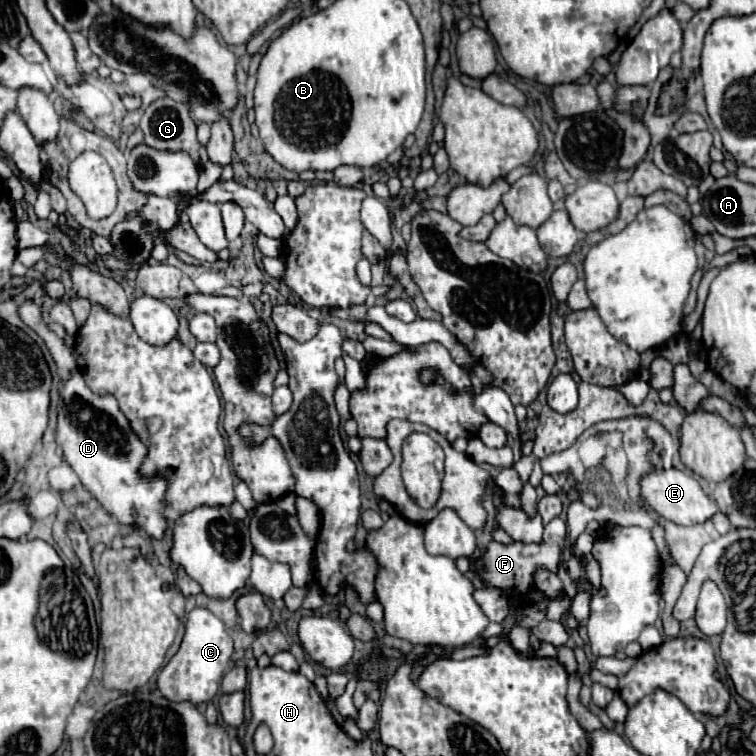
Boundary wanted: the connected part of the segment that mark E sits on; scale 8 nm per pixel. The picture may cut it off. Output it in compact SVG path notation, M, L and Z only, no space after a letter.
M671 468L671 470L655 470L649 472L643 480L641 480L641 494L645 498L645 502L663 518L681 524L681 526L693 526L693 524L703 524L709 518L715 516L717 506L715 500L711 500L703 488L699 486L699 482L691 476L687 476L685 472Z

